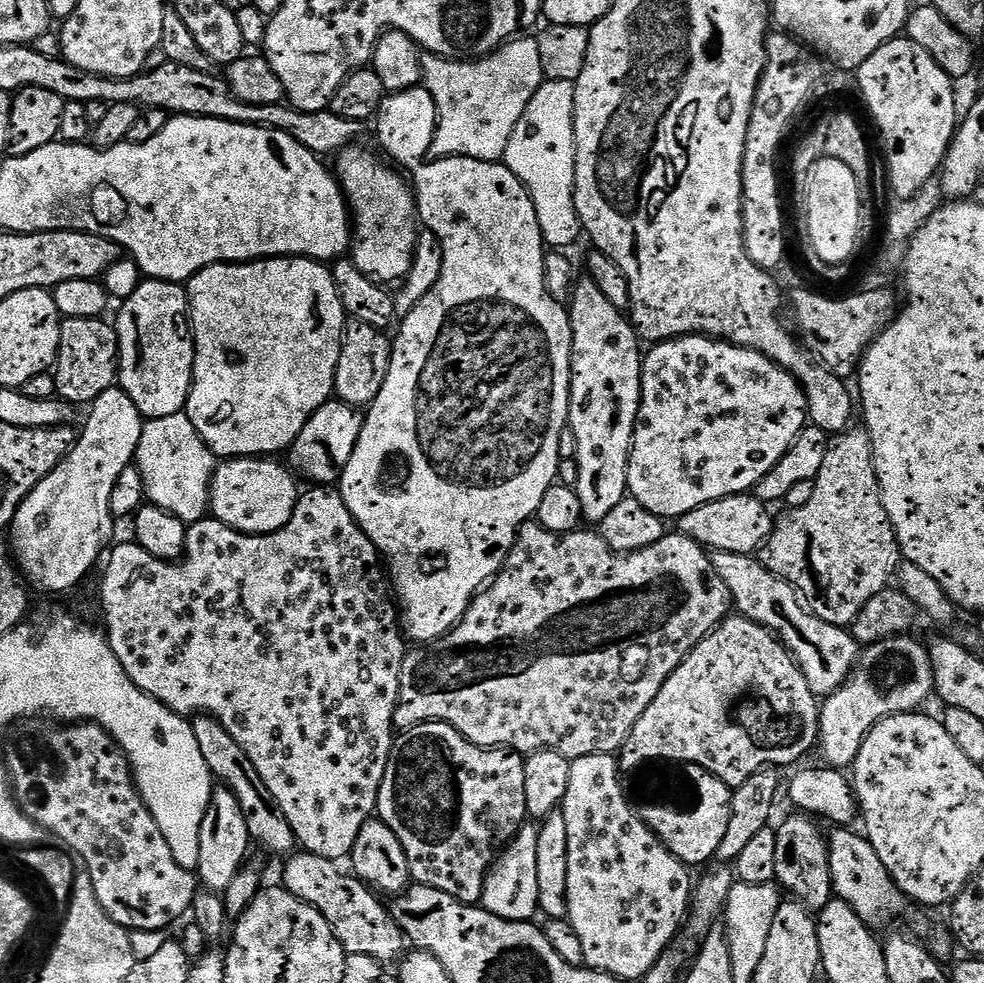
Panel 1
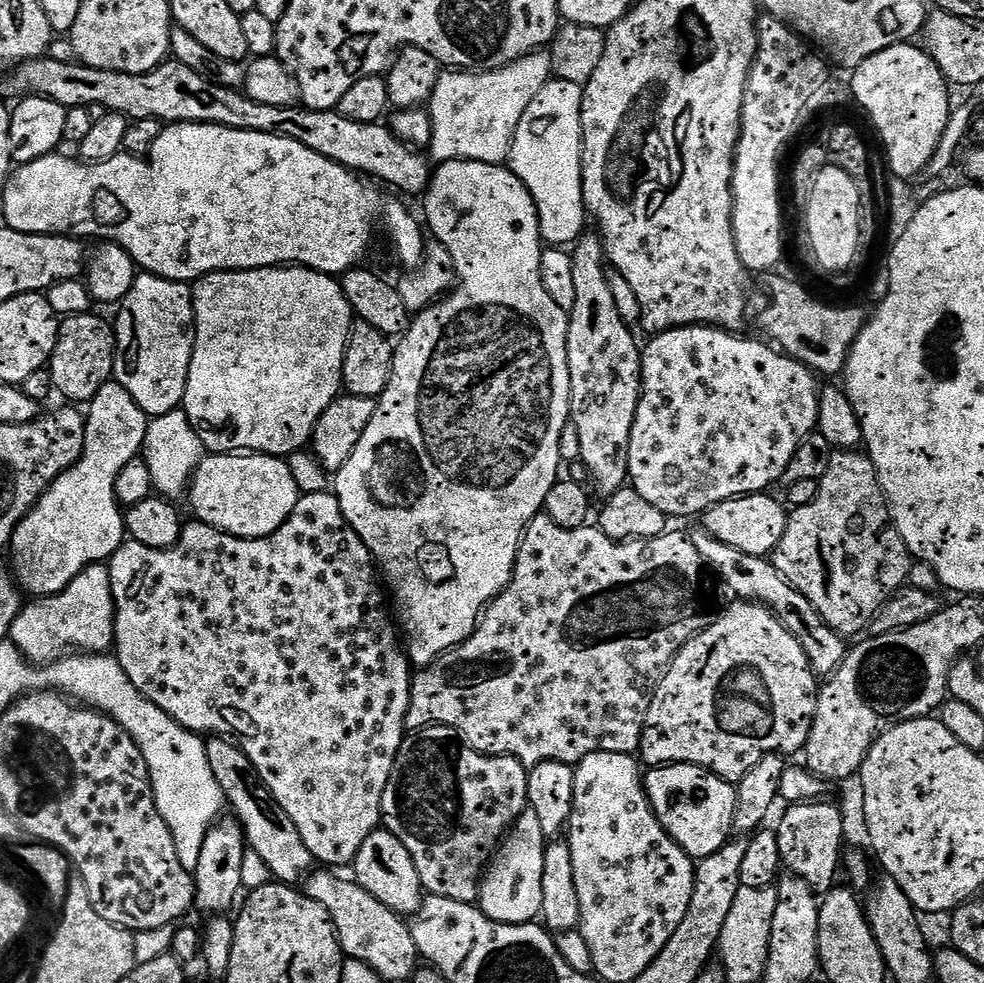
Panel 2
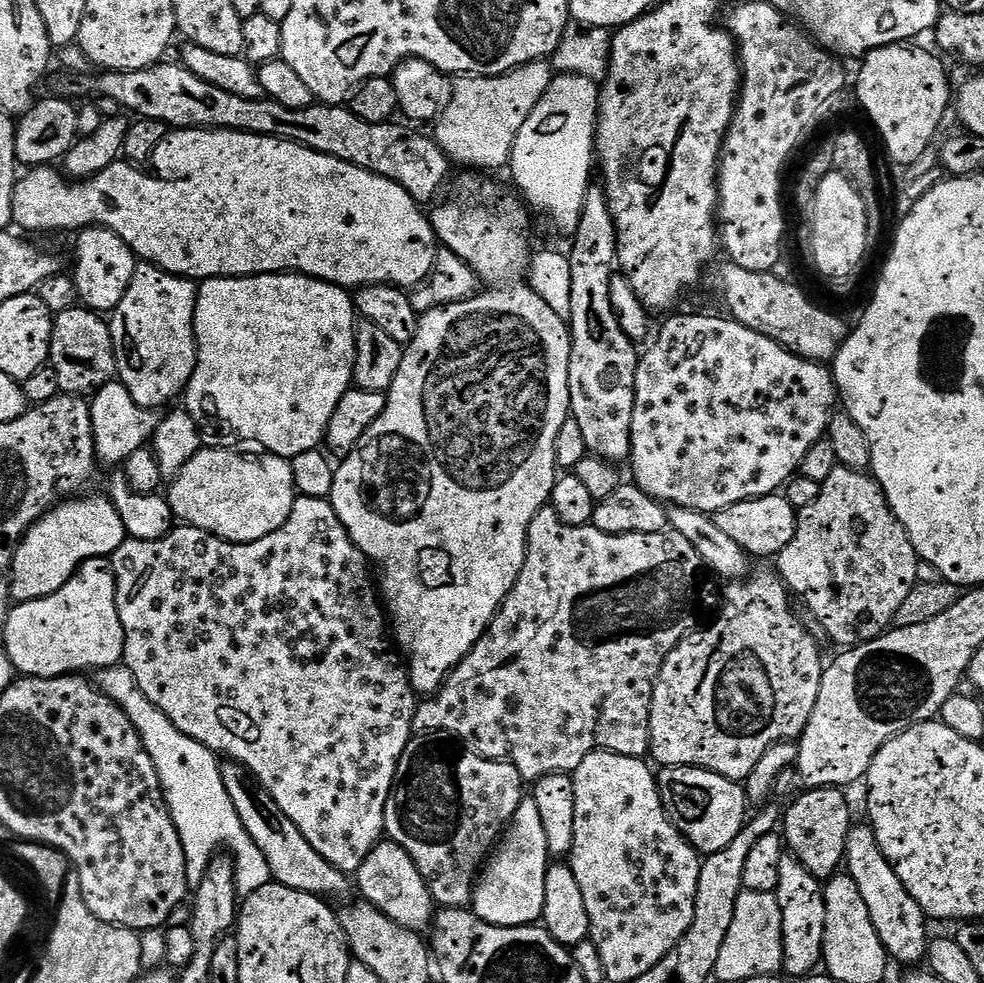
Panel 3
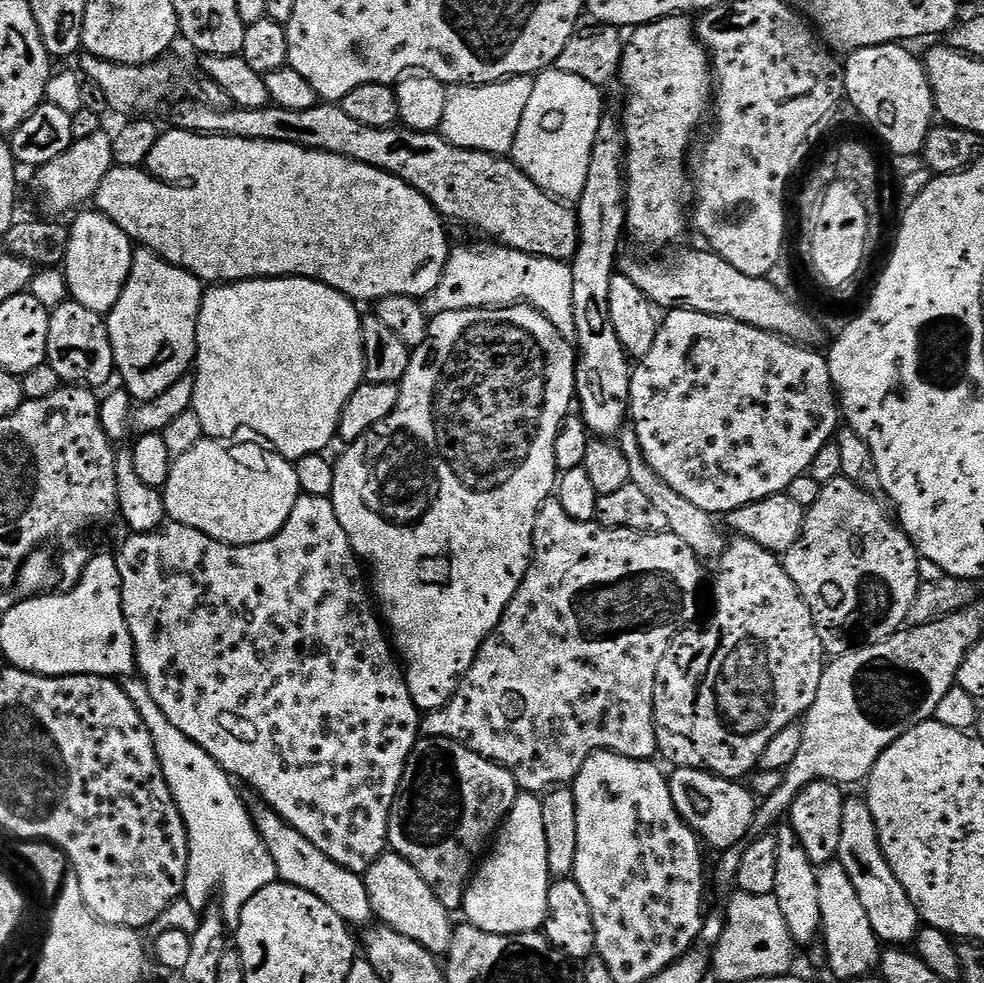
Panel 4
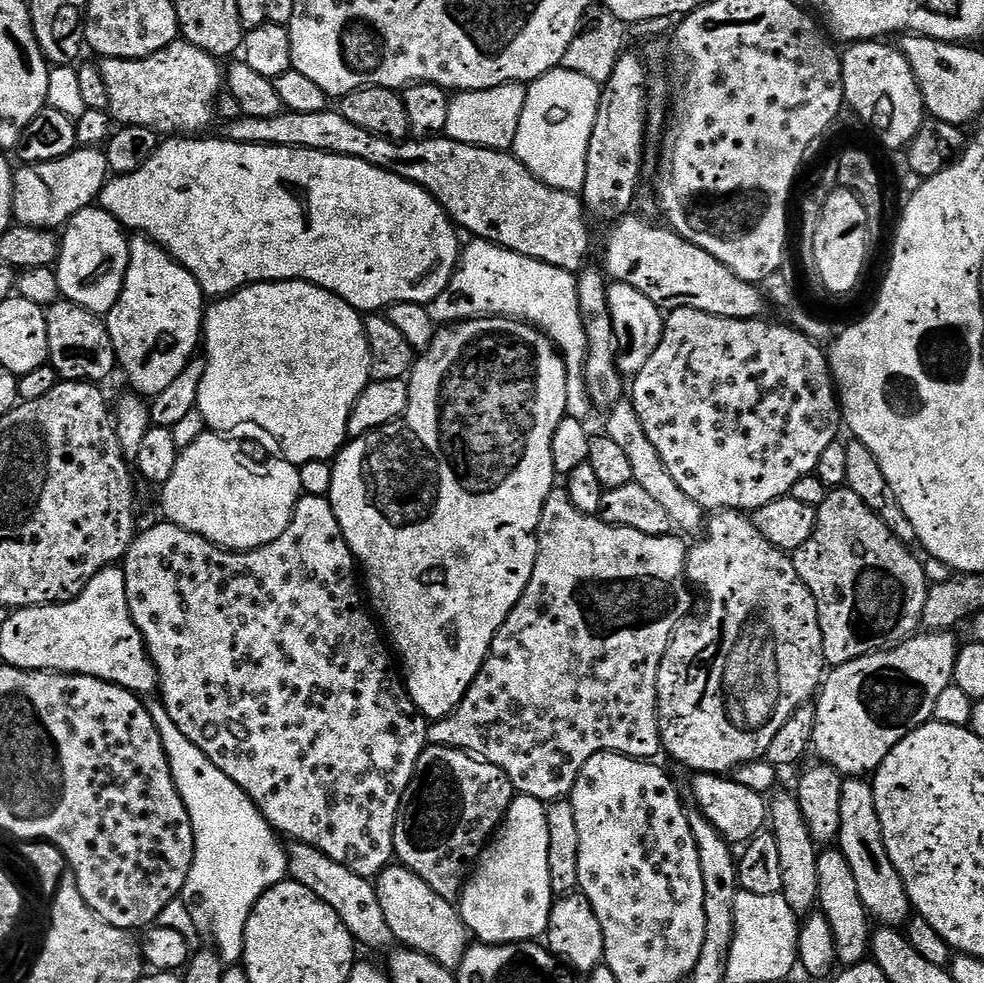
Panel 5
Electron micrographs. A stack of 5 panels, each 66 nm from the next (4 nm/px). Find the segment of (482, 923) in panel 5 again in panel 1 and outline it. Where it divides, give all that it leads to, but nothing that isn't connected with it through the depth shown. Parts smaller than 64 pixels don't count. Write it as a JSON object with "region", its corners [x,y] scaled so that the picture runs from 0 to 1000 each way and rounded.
{"region":[[[535,836],[524,845],[524,850],[516,858],[515,863],[504,872],[504,878],[496,884],[496,892],[492,894],[492,915],[490,922],[498,930],[515,936],[532,936],[534,938],[546,931],[547,918],[547,852],[548,841],[544,837]]]}

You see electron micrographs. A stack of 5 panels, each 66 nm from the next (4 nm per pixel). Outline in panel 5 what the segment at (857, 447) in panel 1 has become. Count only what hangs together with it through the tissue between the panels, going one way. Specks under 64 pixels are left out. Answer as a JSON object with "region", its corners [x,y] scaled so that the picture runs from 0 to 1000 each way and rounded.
{"region":[[[860,494],[845,497],[829,517],[829,538],[825,546],[804,563],[804,567],[807,580],[811,580],[815,592],[819,592],[823,604],[827,604],[837,669],[842,677],[859,675],[873,667],[908,659],[936,638],[937,616],[941,614],[945,589],[939,583],[934,568],[926,566],[922,557],[896,531],[896,527],[889,525],[876,507]]]}

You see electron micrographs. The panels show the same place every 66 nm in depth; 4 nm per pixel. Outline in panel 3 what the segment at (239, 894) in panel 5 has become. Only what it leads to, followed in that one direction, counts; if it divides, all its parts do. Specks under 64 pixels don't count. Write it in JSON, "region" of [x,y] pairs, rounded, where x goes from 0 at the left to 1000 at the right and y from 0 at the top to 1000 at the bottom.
{"region":[[[104,680],[97,688],[98,699],[117,716],[122,717],[124,723],[132,730],[132,734],[136,734],[157,775],[157,783],[161,783],[163,802],[167,806],[171,826],[177,832],[177,840],[181,844],[181,852],[189,869],[192,900],[198,901],[205,897],[209,881],[214,875],[220,874],[225,864],[228,864],[239,874],[241,896],[248,897],[248,894],[252,894],[250,903],[253,908],[266,905],[266,901],[270,901],[276,895],[274,881],[270,873],[266,873],[266,865],[258,861],[258,852],[250,848],[246,832],[242,832],[242,824],[238,824],[238,816],[234,816],[230,800],[226,800],[225,774],[221,766],[181,744],[169,730],[169,726],[165,726],[165,722],[161,722],[161,718],[157,718],[157,714],[152,714],[152,710],[148,710],[144,702],[139,700],[136,686],[132,686],[130,680]]]}

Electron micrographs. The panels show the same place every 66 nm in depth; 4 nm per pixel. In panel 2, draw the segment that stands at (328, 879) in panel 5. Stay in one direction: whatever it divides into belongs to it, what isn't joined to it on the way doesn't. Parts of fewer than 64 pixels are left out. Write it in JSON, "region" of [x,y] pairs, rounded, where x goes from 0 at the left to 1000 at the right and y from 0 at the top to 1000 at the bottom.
{"region":[[[215,749],[208,756],[207,766],[234,826],[236,822],[235,829],[246,840],[255,870],[266,873],[273,888],[284,898],[304,900],[318,886],[317,870],[315,865],[311,865],[311,857],[307,857],[307,848],[303,848],[303,840],[295,836],[295,828],[291,828],[291,824],[283,820],[278,808],[274,808],[262,783],[258,783],[258,775],[250,771],[243,757],[226,749]]]}

